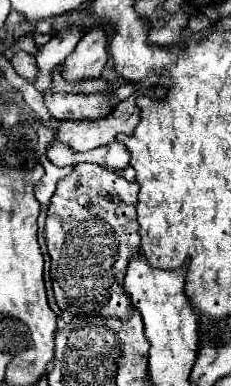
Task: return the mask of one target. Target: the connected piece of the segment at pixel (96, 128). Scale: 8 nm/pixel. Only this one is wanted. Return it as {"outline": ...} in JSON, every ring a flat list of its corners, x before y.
{"outline":[[135,97,121,101,107,117,95,121,61,121,55,123,57,135,53,141,63,141,75,151,91,151,101,145,109,145,119,133,131,133,137,123,139,107,135,105]]}

